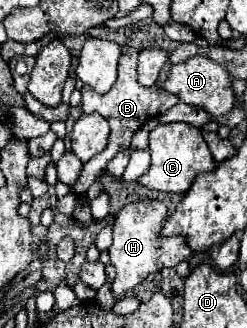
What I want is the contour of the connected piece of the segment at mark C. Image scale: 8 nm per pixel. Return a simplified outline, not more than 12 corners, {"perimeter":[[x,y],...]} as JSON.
{"perimeter":[[157,125],[137,183],[183,195],[215,169],[201,129]]}

